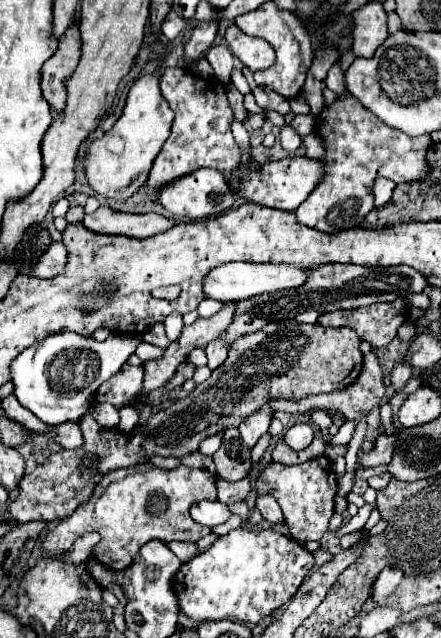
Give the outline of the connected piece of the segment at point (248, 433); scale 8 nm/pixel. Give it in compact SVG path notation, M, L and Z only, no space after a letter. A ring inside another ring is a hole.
M259 410L259 412L255 412L255 414L251 414L243 420L243 426L239 426L239 432L241 432L243 442L249 448L253 448L257 444L257 440L267 432L267 428L271 424L271 418L273 418L273 414L267 414L267 412Z

